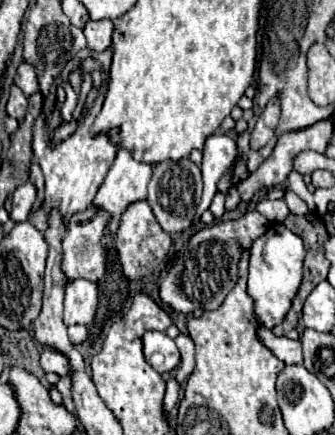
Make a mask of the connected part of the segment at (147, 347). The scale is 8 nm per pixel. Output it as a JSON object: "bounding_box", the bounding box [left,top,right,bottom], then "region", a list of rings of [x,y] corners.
{"bounding_box":[142,331,180,373],"region":[[[148,331],[142,337],[144,343],[144,357],[156,369],[158,373],[170,373],[180,365],[180,353],[174,345],[174,339],[170,339],[162,331]]]}

